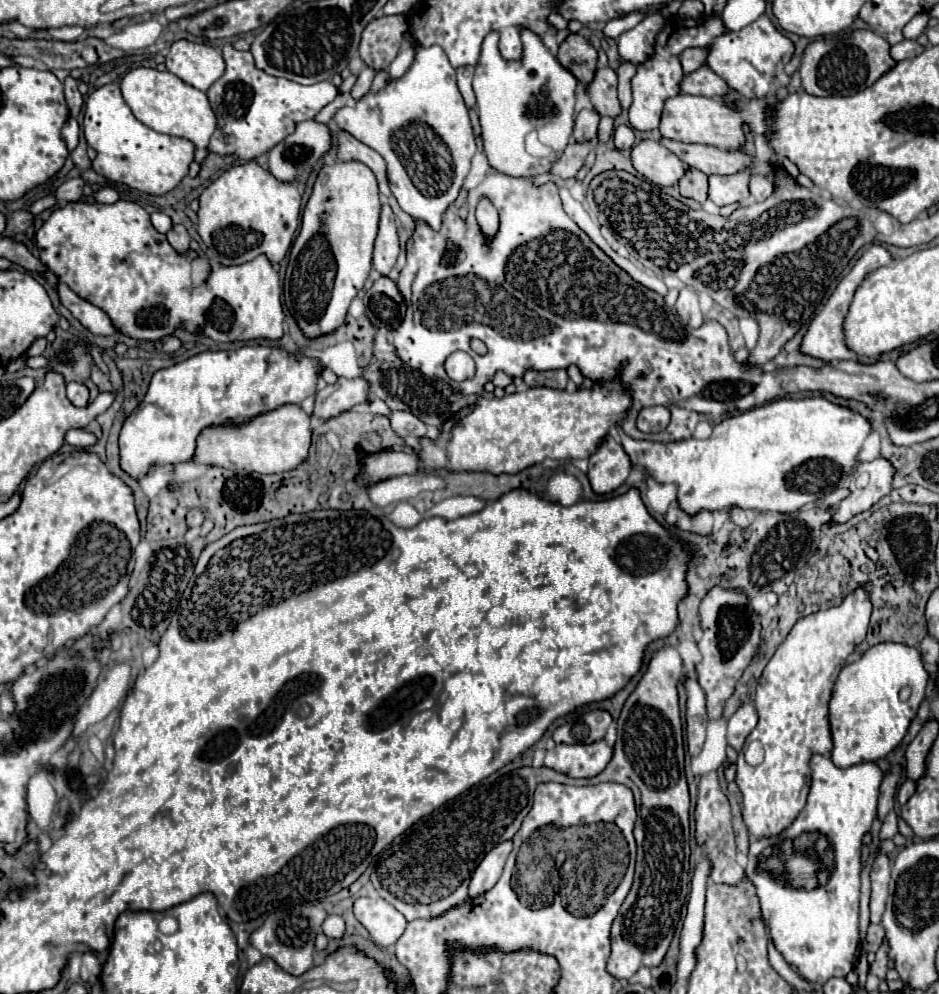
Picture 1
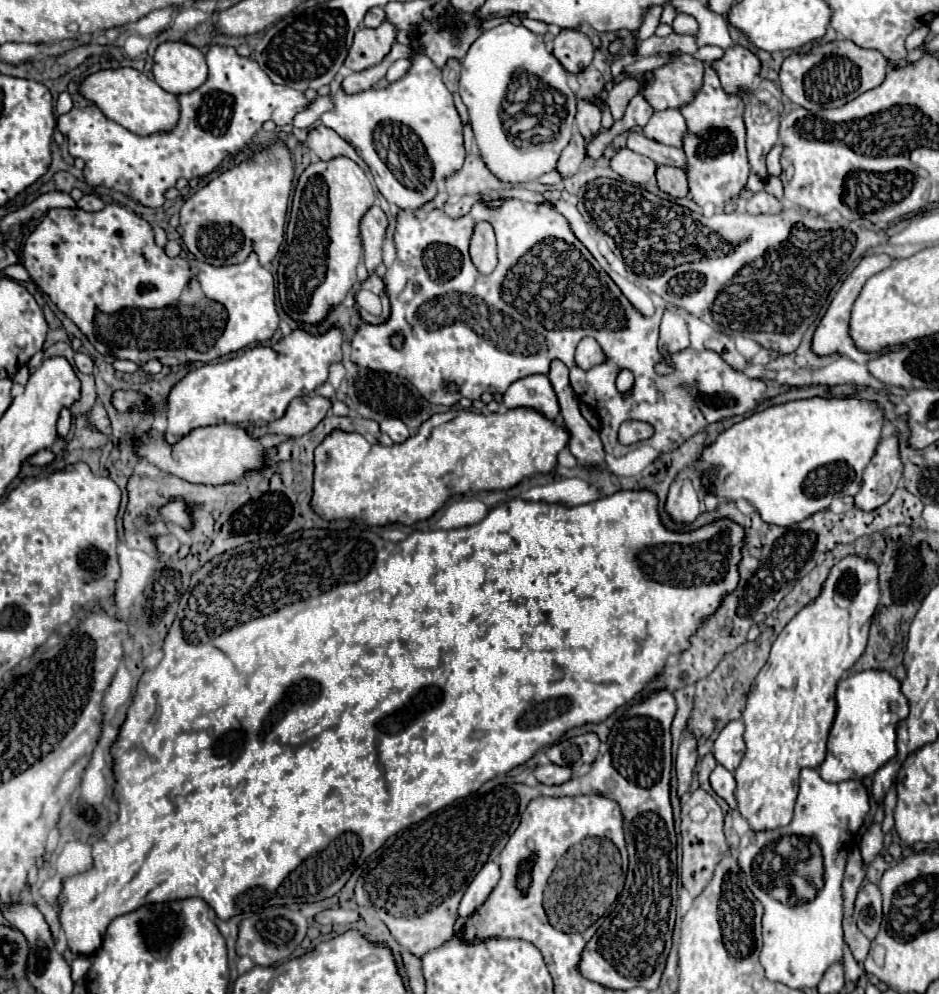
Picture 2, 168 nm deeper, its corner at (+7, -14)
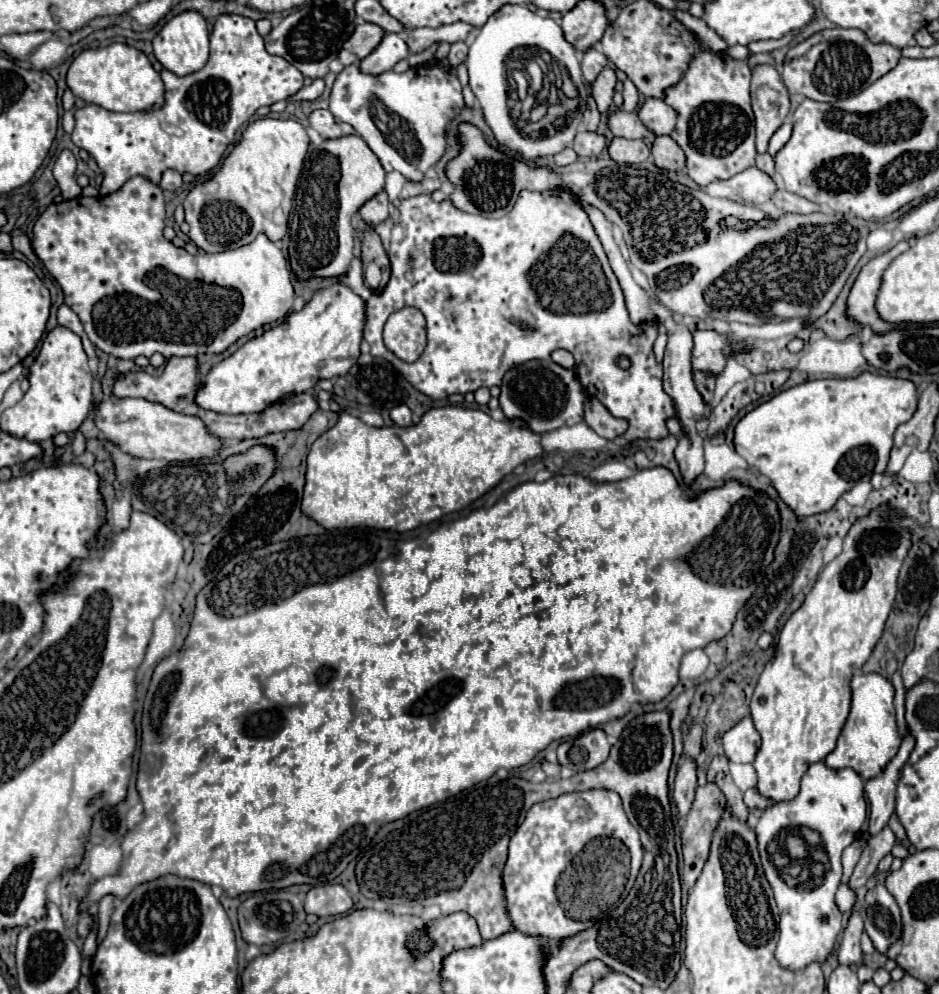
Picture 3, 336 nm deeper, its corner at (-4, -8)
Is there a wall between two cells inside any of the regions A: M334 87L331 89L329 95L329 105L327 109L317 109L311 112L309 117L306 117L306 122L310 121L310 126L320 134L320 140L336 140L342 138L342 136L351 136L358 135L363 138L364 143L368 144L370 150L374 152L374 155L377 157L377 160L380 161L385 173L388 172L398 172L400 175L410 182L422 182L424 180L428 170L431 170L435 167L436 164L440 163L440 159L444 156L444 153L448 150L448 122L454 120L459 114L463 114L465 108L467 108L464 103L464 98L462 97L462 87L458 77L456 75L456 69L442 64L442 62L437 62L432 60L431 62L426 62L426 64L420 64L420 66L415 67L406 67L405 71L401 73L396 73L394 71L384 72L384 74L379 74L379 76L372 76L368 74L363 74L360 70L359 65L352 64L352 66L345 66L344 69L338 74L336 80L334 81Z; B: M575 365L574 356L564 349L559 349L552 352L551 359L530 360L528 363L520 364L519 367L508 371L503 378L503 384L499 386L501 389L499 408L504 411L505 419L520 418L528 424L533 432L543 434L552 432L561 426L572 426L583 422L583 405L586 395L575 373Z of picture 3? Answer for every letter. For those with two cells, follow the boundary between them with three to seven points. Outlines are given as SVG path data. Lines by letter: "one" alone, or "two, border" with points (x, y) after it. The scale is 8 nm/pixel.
A: two, border (329, 108), (331, 114), (337, 120), (347, 123), (354, 130), (355, 134)
B: two, border (550, 359), (562, 367), (574, 369)

